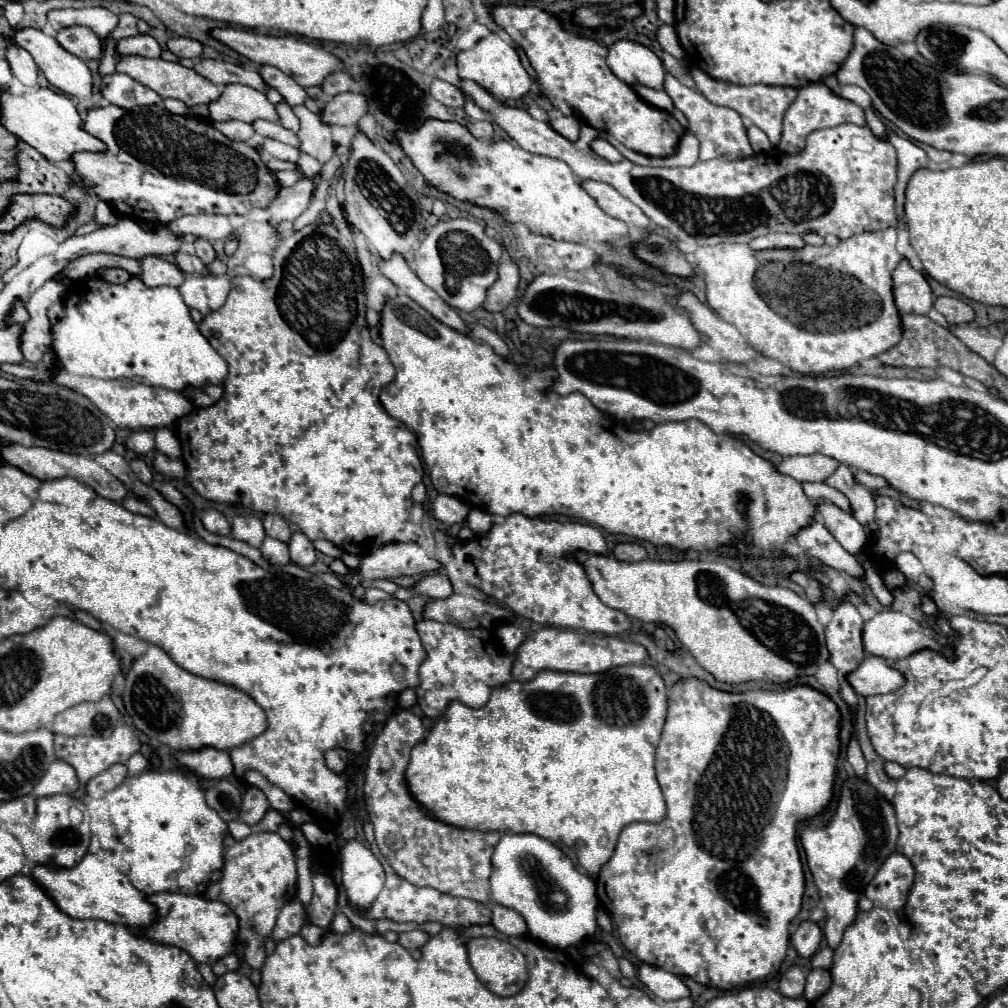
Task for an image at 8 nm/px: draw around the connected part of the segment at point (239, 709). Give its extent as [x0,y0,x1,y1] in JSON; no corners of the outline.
[130,644,266,750]

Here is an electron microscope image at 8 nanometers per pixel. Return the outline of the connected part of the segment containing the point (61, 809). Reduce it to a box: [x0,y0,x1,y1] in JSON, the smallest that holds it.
[8,794,90,868]

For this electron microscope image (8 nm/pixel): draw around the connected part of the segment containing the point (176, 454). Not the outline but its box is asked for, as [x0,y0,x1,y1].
[156,428,182,458]

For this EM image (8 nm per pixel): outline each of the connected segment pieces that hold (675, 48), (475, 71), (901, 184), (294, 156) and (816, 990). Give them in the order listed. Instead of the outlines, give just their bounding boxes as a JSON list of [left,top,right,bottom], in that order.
[[656,24,684,60],[458,34,532,102],[888,130,928,212],[258,138,300,162],[804,970,832,1000]]

